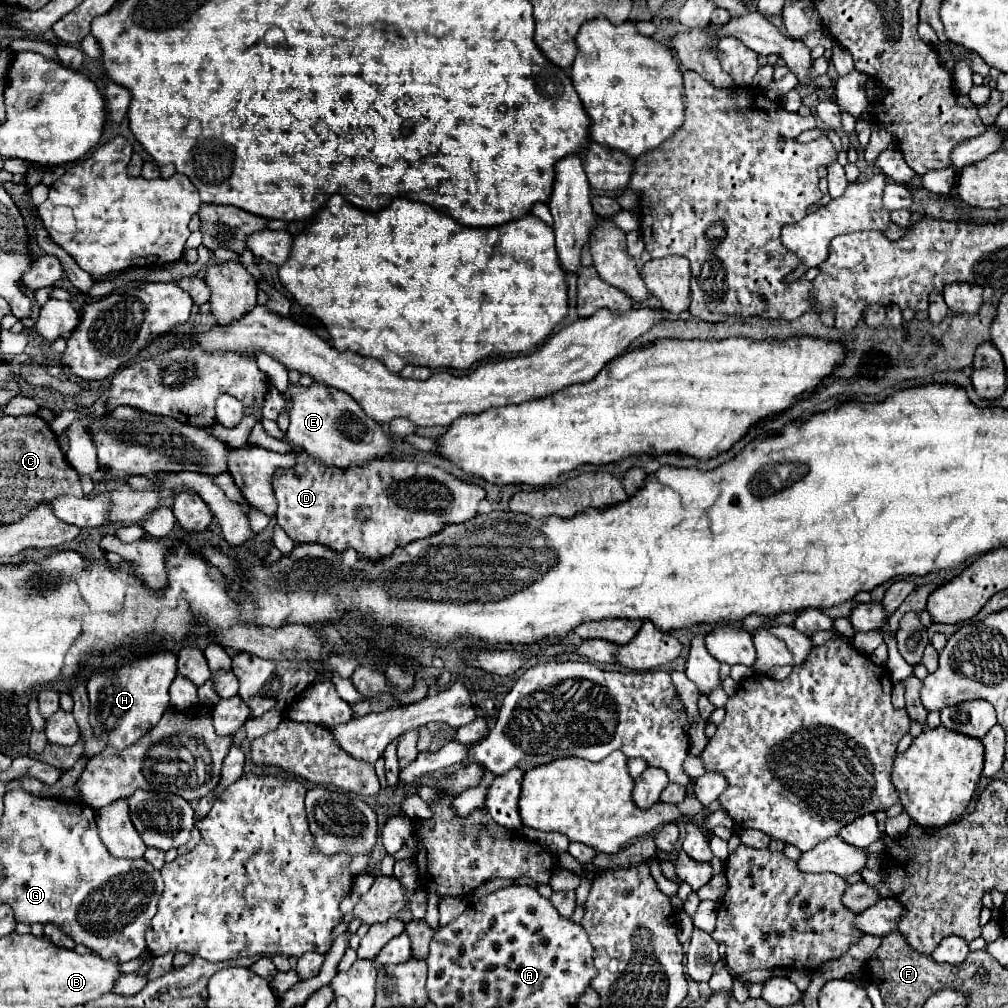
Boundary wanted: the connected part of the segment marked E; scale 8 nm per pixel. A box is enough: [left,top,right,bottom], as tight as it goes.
[206,383,392,467]

